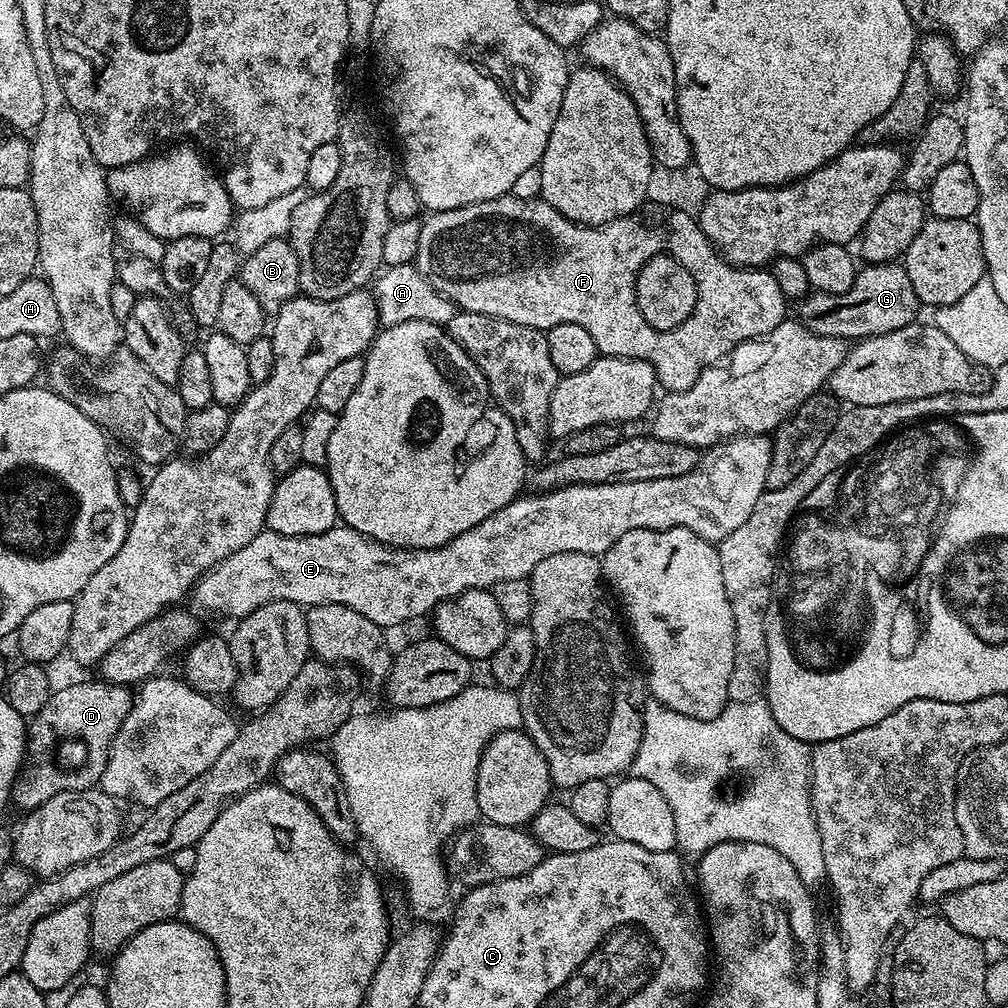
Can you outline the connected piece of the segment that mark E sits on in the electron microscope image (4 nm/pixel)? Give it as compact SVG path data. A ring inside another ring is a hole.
M741 434L732 437L731 440L725 440L723 444L712 445L711 448L703 453L700 464L690 470L689 473L682 474L680 477L654 478L652 481L640 482L610 482L609 484L600 485L566 485L564 488L555 488L552 491L541 491L539 494L535 494L536 496L523 495L521 498L511 500L502 510L490 514L490 518L478 522L478 526L474 526L470 530L458 534L458 538L446 542L441 548L414 548L411 550L406 548L389 548L388 545L380 544L376 540L370 540L367 536L364 536L360 532L355 532L354 529L347 526L337 526L326 530L322 534L314 534L313 536L283 536L277 532L265 530L258 533L254 538L250 538L250 542L246 542L246 546L234 550L234 554L230 554L220 564L214 565L209 572L204 573L196 581L190 593L190 600L193 600L198 607L205 608L208 612L221 612L224 616L236 616L235 618L248 616L254 610L258 610L275 600L285 600L291 604L299 604L301 606L341 604L350 610L358 610L358 614L362 614L362 618L370 618L370 622L374 622L378 627L391 630L391 628L398 627L399 624L406 623L407 620L416 620L419 616L424 615L424 617L427 617L435 609L436 605L441 604L443 600L452 600L458 594L467 592L470 588L486 588L491 590L499 580L523 580L531 577L534 566L538 566L538 562L542 562L542 558L550 558L550 554L581 552L582 554L599 557L601 554L607 552L610 546L614 546L614 542L618 542L618 538L622 538L622 534L630 534L630 530L642 530L643 528L655 528L657 530L662 528L685 528L694 534L698 534L698 538L702 538L703 540L713 542L722 541L730 534L734 534L734 530L738 530L738 526L742 526L742 522L746 522L746 518L748 517L747 512L754 506L754 502L758 502L760 495L765 492L766 474L770 470L771 457L772 440L767 435Z

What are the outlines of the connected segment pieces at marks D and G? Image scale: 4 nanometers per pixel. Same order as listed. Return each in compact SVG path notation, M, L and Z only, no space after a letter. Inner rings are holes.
M99 678L88 680L85 684L57 687L46 706L42 706L40 713L31 717L30 727L26 732L26 755L22 761L20 775L12 786L11 803L24 808L23 810L31 810L54 798L54 794L81 792L84 788L99 785L114 734L118 734L126 714L132 708L134 696L128 692L131 691L123 684L109 684ZM72 740L77 740L76 748L68 748Z
M903 263L868 264L857 271L854 286L831 301L828 312L820 312L806 320L811 332L820 336L838 336L852 342L859 342L870 336L890 334L904 328L917 319L918 301L914 286L906 274Z

